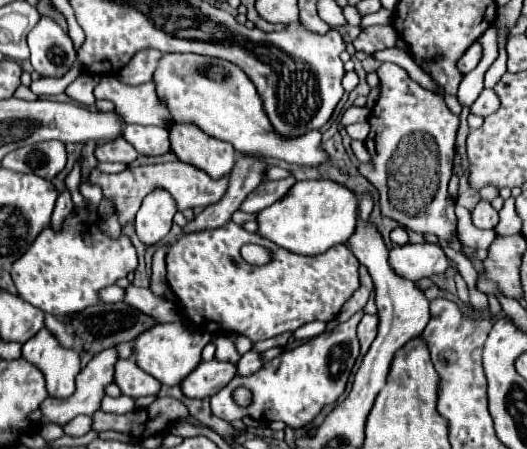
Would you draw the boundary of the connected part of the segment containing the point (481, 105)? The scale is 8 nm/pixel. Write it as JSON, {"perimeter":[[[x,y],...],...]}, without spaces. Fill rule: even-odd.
{"perimeter":[[[484,89],[480,93],[480,97],[472,103],[470,109],[472,109],[472,113],[486,117],[486,115],[494,113],[498,109],[498,105],[500,105],[500,101],[498,101],[498,95],[494,93],[494,89]]]}

